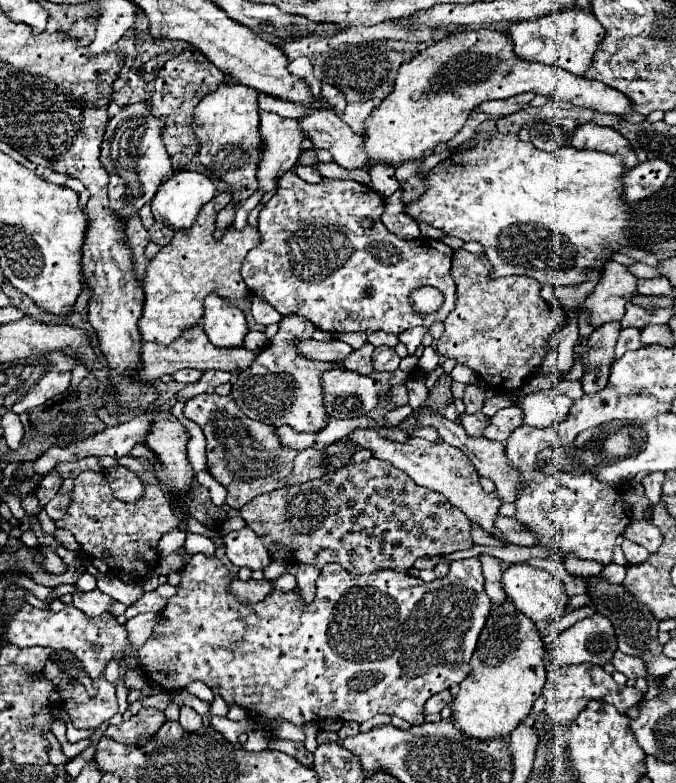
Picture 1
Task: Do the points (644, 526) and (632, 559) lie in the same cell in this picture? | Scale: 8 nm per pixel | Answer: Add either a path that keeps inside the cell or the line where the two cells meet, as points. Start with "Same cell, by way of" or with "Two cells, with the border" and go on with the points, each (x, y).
Two cells, with the border (625, 539), (628, 539), (633, 543), (637, 543), (637, 545), (641, 545), (641, 547), (645, 547), (645, 549), (647, 549), (647, 551), (650, 554)

